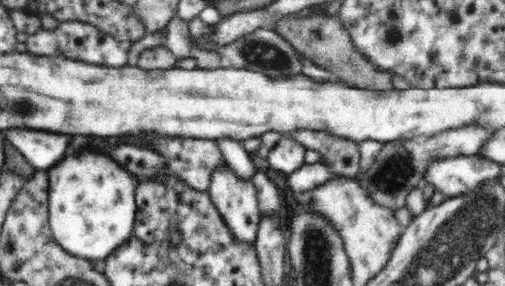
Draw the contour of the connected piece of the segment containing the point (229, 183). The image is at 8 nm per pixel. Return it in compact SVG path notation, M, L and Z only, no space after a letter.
M217 164L210 173L209 187L206 189L214 206L220 211L224 222L233 232L233 237L241 243L255 244L257 229L259 229L260 211L256 187L250 180L239 179L227 164Z

